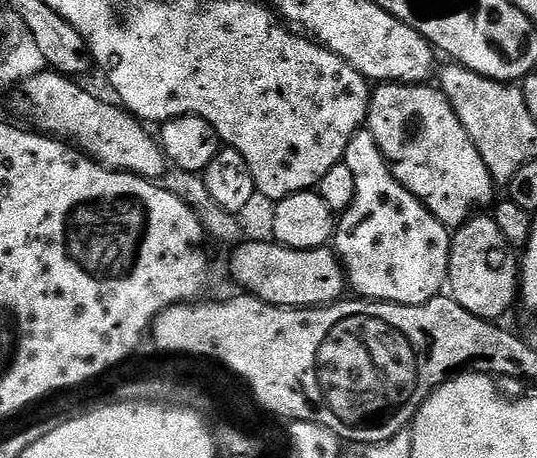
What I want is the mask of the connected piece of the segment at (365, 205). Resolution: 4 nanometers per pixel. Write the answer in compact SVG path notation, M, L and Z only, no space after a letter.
M370 128L355 133L342 164L353 171L357 193L338 218L333 252L339 258L346 284L356 298L388 301L394 305L420 305L440 296L447 285L452 230L442 225L391 174Z

